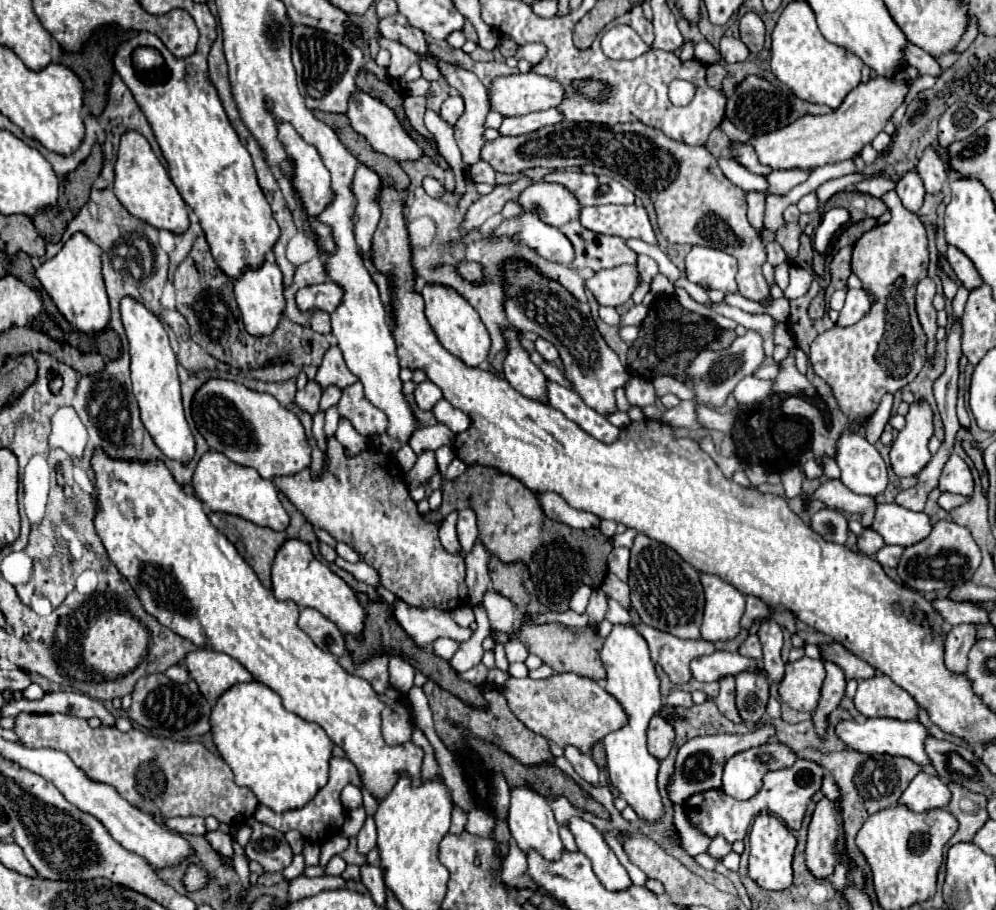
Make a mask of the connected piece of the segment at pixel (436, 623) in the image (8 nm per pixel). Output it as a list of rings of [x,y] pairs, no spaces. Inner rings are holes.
[[[398,602],[394,606],[394,616],[418,646],[428,646],[440,636],[448,636],[458,642],[470,640],[472,636],[472,630],[458,626],[446,610],[416,608],[406,602]]]

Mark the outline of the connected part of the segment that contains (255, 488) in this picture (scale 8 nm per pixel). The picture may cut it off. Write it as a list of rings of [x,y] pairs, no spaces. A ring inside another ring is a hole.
[[[208,450],[200,458],[200,462],[194,470],[192,486],[194,486],[196,498],[202,500],[206,510],[236,514],[258,526],[268,526],[272,530],[284,530],[290,522],[284,506],[278,500],[278,490],[272,484],[272,480],[262,478],[254,468],[240,466],[240,464],[228,460],[222,452]]]

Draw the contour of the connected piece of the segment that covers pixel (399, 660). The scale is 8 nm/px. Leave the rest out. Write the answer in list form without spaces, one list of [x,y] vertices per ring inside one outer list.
[[[394,654],[390,658],[390,678],[392,678],[392,686],[408,692],[414,684],[414,668],[402,656]]]

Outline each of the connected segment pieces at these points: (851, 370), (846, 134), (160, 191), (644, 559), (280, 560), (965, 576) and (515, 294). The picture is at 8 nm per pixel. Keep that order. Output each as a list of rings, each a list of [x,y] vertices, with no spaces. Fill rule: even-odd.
[[[894,190],[886,192],[882,200],[892,210],[890,222],[864,232],[852,252],[852,272],[874,296],[870,312],[852,326],[826,330],[816,336],[810,346],[814,372],[832,386],[840,408],[856,422],[870,418],[882,394],[904,388],[926,362],[926,334],[914,308],[916,284],[926,278],[928,268],[926,230],[916,214],[908,214],[908,210],[900,206],[900,198]],[[884,336],[886,346],[880,346]]]
[[[906,66],[896,78],[872,78],[866,84],[858,84],[844,102],[832,110],[826,116],[812,116],[806,114],[798,118],[796,122],[788,124],[786,128],[780,128],[772,134],[758,136],[750,140],[750,144],[756,148],[756,154],[762,164],[782,170],[782,168],[818,168],[824,164],[832,164],[838,160],[852,158],[856,152],[860,152],[866,144],[870,144],[886,126],[892,112],[902,104],[904,96],[908,94],[908,80],[916,78],[918,70],[912,66]]]
[[[128,130],[122,134],[116,164],[114,164],[114,174],[116,174],[114,194],[132,216],[152,224],[154,228],[170,230],[176,234],[184,232],[190,226],[186,202],[182,200],[180,192],[172,184],[166,168],[160,164],[160,160],[152,152],[148,140],[140,132]]]
[[[644,534],[634,538],[630,556],[630,596],[632,608],[652,628],[674,634],[678,638],[702,640],[700,622],[704,614],[704,590],[700,584],[700,572],[682,560],[672,548],[656,542]]]
[[[290,538],[276,550],[276,558],[272,562],[272,592],[278,600],[292,600],[302,608],[316,608],[328,620],[332,620],[342,634],[360,636],[362,632],[364,608],[360,606],[354,590],[326,564],[316,560],[308,542]]]
[[[940,520],[934,524],[932,534],[924,542],[918,542],[904,550],[898,564],[898,576],[912,590],[924,592],[926,596],[946,598],[948,590],[970,580],[978,566],[980,566],[980,548],[974,542],[970,530],[956,522]]]
[[[508,258],[502,264],[502,286],[504,286],[504,312],[508,322],[520,332],[536,332],[538,336],[552,342],[564,362],[564,374],[588,406],[600,414],[616,410],[614,390],[624,386],[628,370],[618,360],[616,352],[604,342],[598,332],[588,302],[580,302],[572,296],[558,280],[552,280],[538,272],[530,262],[522,258]]]

